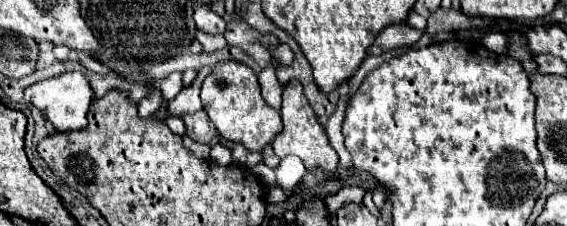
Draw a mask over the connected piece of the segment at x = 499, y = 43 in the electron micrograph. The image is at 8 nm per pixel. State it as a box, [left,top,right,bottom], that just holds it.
[482,32,508,54]

